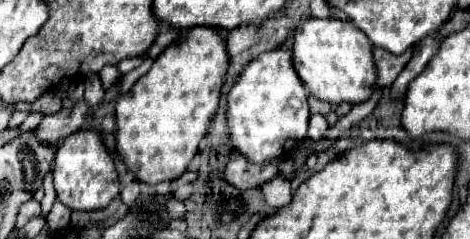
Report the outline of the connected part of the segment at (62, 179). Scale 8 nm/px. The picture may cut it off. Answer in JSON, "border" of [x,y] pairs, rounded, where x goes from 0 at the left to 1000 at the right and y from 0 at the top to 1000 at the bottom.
{"border":[[[172,536],[164,561],[151,561],[126,603],[117,678],[113,678],[113,745],[121,837],[155,879],[215,879],[236,828],[245,828],[257,795],[253,736],[245,711],[245,678],[206,544]]]}

